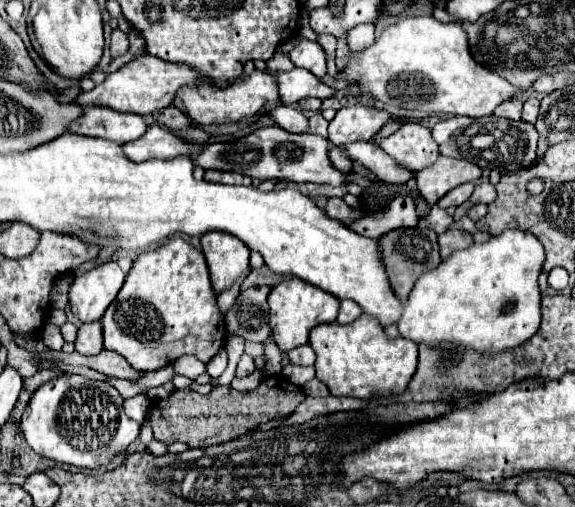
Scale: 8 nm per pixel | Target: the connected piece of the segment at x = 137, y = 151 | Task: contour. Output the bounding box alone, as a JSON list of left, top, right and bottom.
[123,125,197,161]

